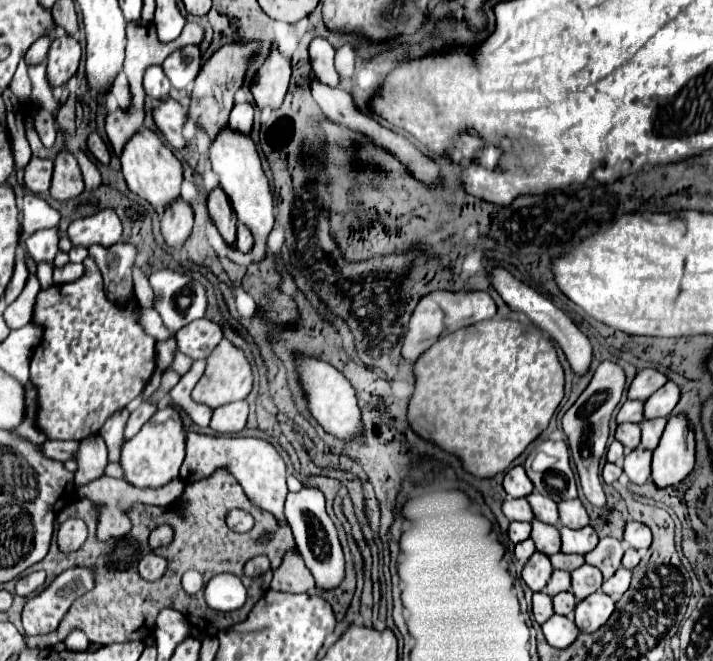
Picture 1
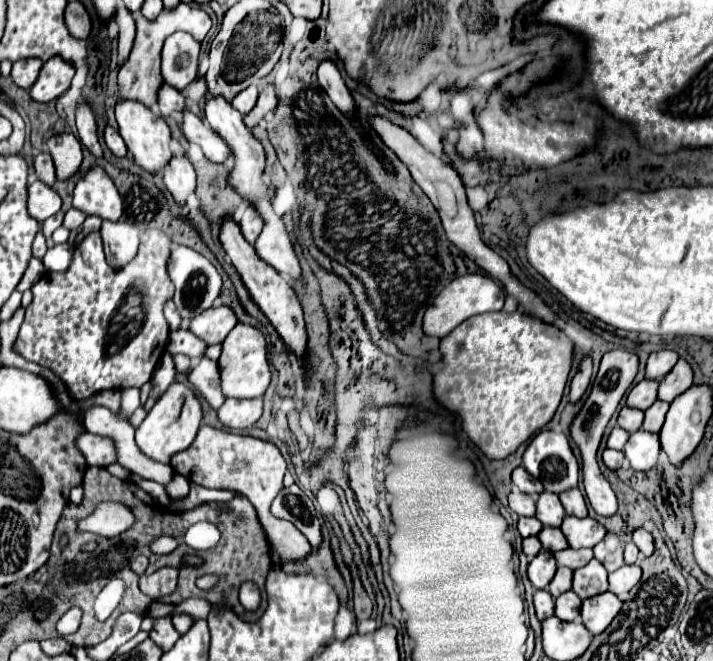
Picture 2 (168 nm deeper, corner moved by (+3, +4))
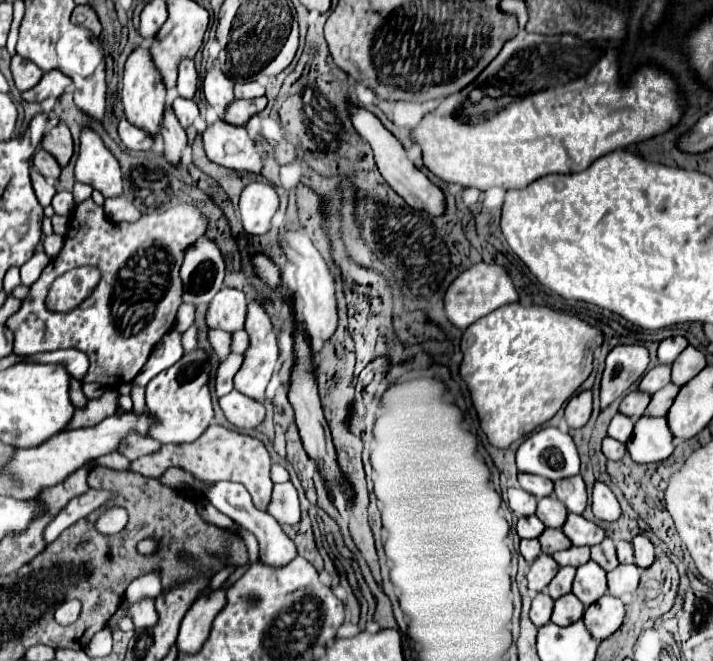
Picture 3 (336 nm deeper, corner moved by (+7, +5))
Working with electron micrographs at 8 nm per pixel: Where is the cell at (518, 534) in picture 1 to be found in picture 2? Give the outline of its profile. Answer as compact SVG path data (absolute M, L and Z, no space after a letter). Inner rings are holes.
M519 517L517 529L521 537L531 537L531 535L539 535L539 531L543 529L543 523L537 517Z

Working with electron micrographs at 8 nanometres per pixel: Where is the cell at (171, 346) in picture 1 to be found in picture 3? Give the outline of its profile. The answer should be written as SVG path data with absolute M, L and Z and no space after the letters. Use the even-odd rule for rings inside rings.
M209 330L207 332L207 342L211 344L211 350L215 352L217 358L225 358L229 354L231 334L223 332L223 330Z

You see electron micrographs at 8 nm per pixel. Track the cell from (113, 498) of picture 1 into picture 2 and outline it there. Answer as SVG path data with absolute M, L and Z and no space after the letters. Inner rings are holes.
M179 475L179 479L175 479L175 483L169 483L167 485L167 493L173 499L185 499L189 495L189 481Z

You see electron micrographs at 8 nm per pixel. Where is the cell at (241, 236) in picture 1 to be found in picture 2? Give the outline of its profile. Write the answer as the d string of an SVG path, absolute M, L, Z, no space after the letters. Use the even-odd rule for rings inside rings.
M247 207L247 209L245 209L239 227L241 227L243 237L253 245L253 243L257 241L259 233L261 233L261 229L263 229L263 219L261 219L261 215L257 213L255 207Z

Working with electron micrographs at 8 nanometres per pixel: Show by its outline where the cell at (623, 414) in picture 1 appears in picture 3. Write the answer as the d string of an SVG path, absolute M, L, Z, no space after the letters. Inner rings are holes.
M659 364L659 366L651 368L651 370L641 378L637 390L639 390L639 392L645 392L645 394L655 394L659 388L663 388L665 384L669 384L669 380L671 380L671 366Z

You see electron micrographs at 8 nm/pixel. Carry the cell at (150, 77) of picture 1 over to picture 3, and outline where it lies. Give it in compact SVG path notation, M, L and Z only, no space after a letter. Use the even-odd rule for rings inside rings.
M179 96L171 102L171 110L173 110L173 114L177 116L177 120L181 122L181 126L193 124L193 120L195 120L197 114L199 114L199 108L197 108L197 104L195 104L193 100L179 98Z

